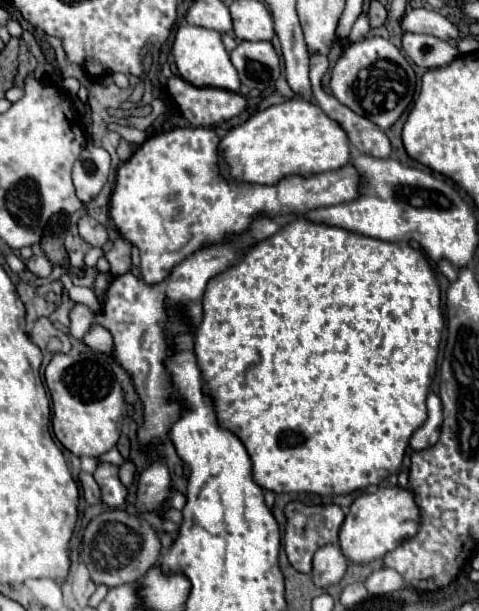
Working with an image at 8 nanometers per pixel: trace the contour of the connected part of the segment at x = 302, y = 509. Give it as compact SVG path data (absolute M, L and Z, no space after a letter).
M290 502L286 506L286 532L284 532L284 550L286 556L290 560L290 564L298 570L298 572L306 572L310 574L312 570L312 556L318 548L326 546L326 544L338 544L338 532L340 526L344 522L344 512L340 510L340 506L336 504L320 504L320 506L304 506L300 502Z

